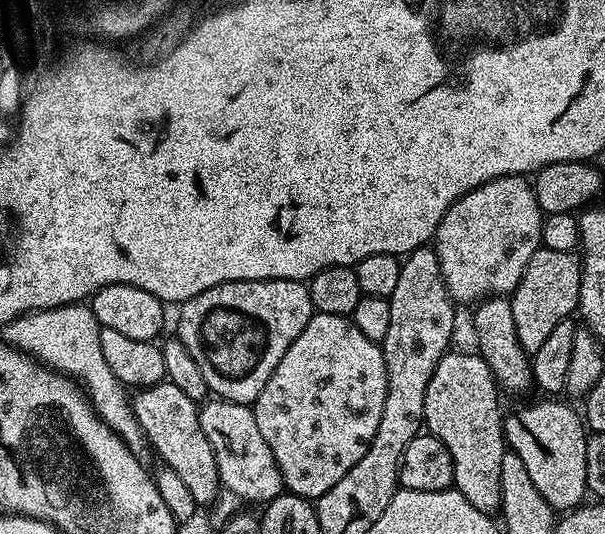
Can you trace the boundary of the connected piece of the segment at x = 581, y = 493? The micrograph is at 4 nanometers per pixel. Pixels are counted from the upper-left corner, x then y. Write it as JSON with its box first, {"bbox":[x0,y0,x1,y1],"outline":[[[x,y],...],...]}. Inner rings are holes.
{"bbox":[504,397,588,513],"outline":[[[538,397],[535,403],[526,403],[504,419],[504,434],[509,450],[514,451],[524,461],[532,485],[548,501],[555,512],[566,513],[579,506],[582,498],[587,498],[586,440],[588,428],[579,412],[566,403],[558,403],[554,397]]]}

